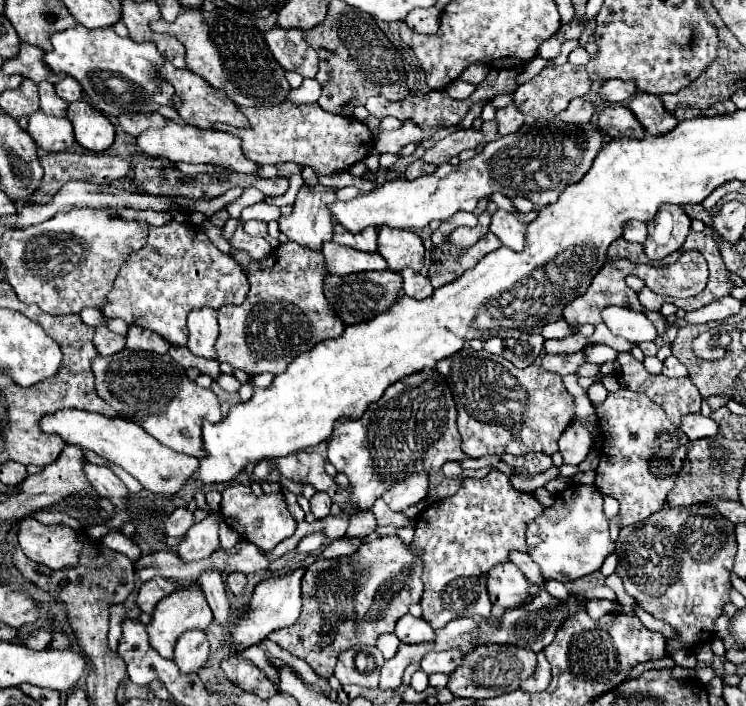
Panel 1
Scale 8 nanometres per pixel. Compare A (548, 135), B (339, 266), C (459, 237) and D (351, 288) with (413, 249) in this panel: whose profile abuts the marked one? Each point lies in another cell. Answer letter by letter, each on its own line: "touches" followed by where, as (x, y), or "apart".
A: touches (397, 228)
B: touches (383, 258)
C: apart
D: touches (393, 270)

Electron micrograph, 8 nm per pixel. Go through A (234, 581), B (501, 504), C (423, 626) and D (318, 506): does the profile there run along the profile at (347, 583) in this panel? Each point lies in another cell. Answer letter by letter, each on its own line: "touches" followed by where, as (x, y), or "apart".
A: apart
B: touches (421, 573)
C: touches (397, 620)
D: apart

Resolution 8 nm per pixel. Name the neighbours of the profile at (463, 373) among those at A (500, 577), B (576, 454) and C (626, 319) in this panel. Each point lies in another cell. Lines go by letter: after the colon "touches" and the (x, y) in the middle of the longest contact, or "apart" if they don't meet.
A: apart
B: touches (561, 434)
C: apart

